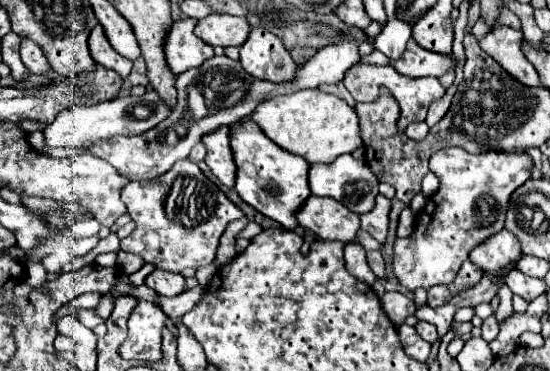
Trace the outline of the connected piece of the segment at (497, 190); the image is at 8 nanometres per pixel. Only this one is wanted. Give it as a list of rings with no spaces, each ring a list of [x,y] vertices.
[[[449,147],[433,153],[429,171],[439,177],[441,187],[429,197],[425,211],[415,217],[413,235],[395,241],[393,271],[409,291],[453,283],[469,251],[505,227],[509,197],[531,177],[531,157],[493,151],[471,155],[461,147]]]

